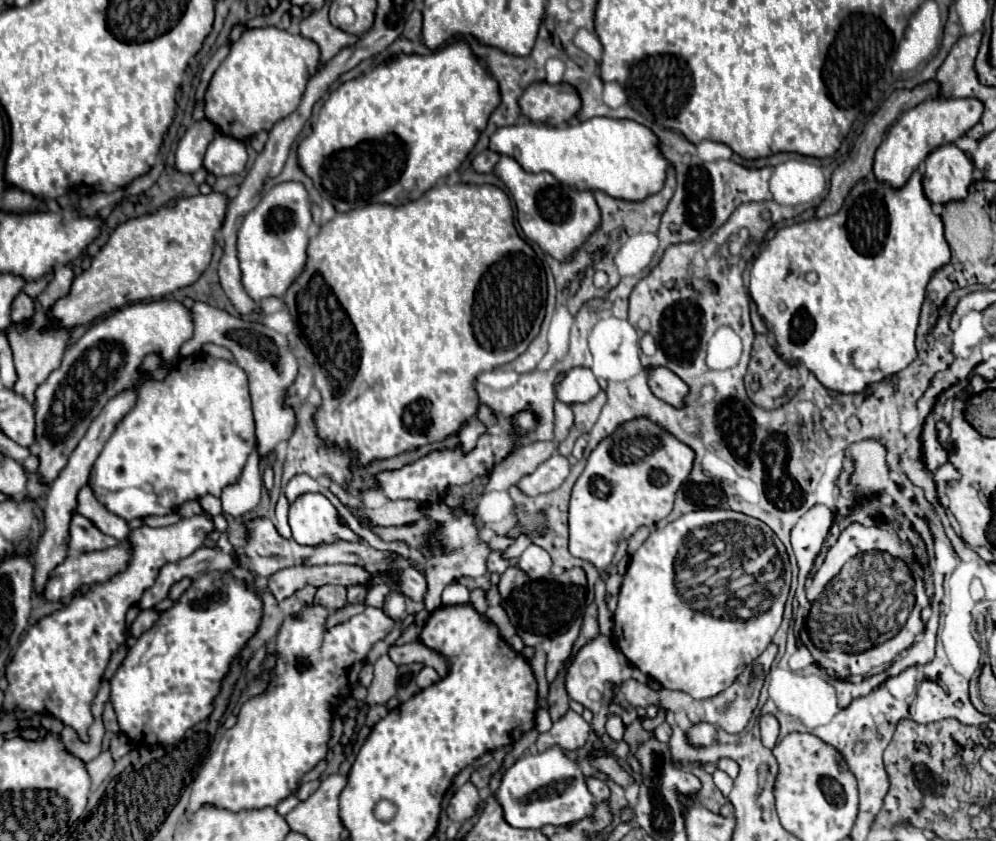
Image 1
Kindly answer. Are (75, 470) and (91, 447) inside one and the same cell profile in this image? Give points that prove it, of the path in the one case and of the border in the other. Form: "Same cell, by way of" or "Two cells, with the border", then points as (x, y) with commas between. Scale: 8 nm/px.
Same cell, by way of (86, 462)

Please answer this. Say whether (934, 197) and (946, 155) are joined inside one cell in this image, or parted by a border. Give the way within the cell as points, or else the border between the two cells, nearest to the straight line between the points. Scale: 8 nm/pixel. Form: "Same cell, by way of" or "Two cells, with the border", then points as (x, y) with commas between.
Same cell, by way of (941, 171)

